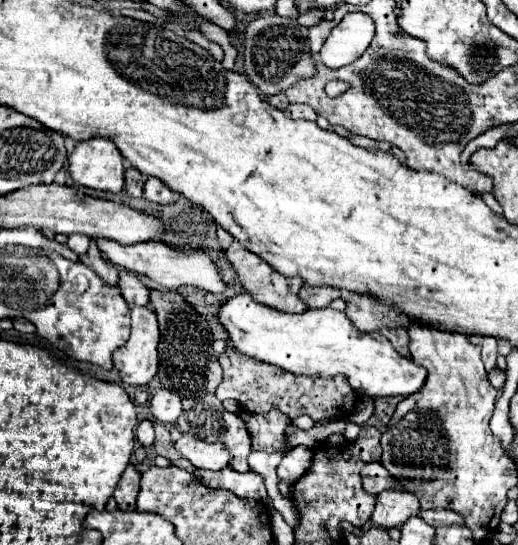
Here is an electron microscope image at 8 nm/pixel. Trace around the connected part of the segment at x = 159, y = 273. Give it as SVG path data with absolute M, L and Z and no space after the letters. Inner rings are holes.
M99 240L97 246L113 264L119 264L127 270L143 274L167 290L175 290L179 286L193 286L205 292L215 292L215 294L231 290L231 286L221 278L215 260L211 260L211 256L203 250L191 250L191 254L187 254L185 250L177 250L163 244L161 240L149 240L149 242L141 242L133 246L119 246L117 242L111 242L111 240Z

